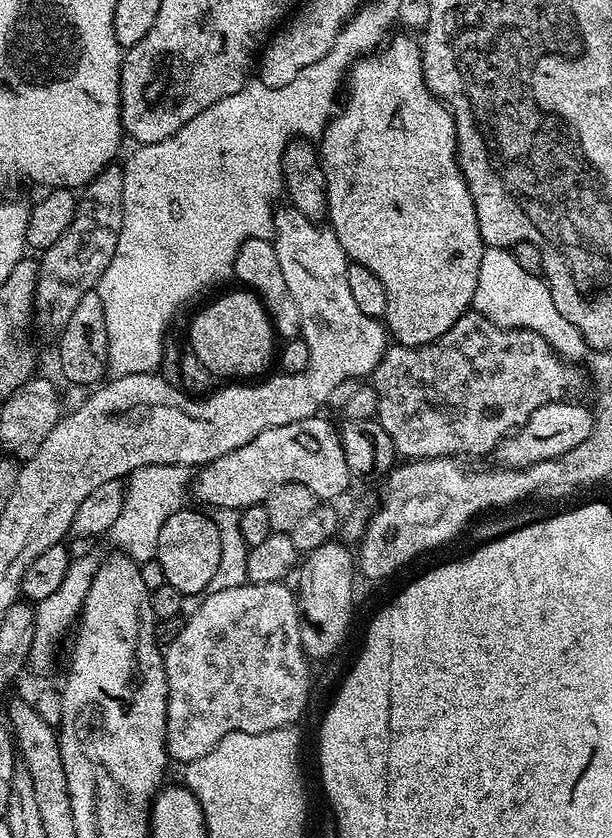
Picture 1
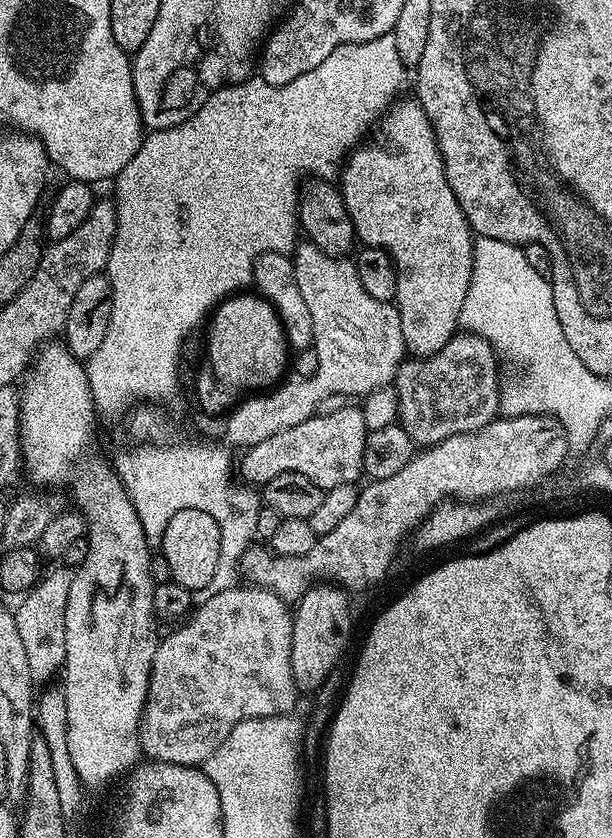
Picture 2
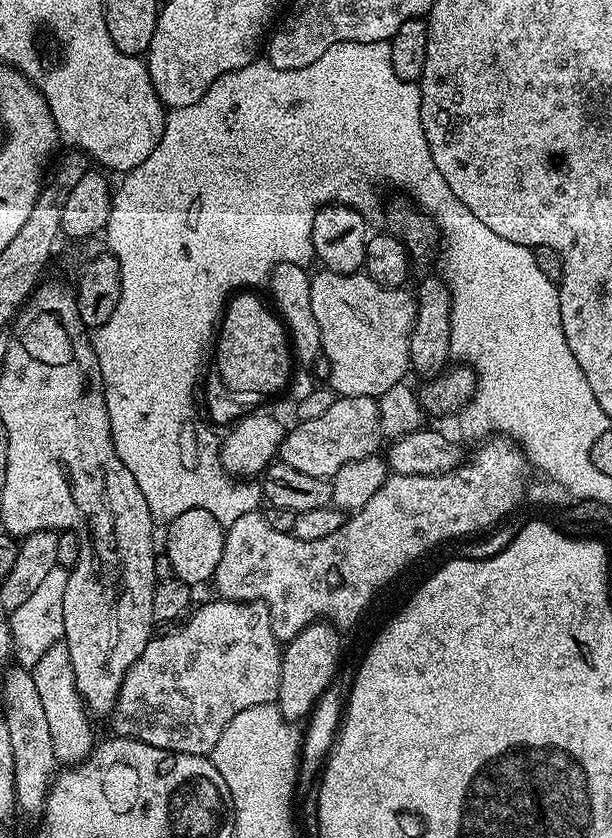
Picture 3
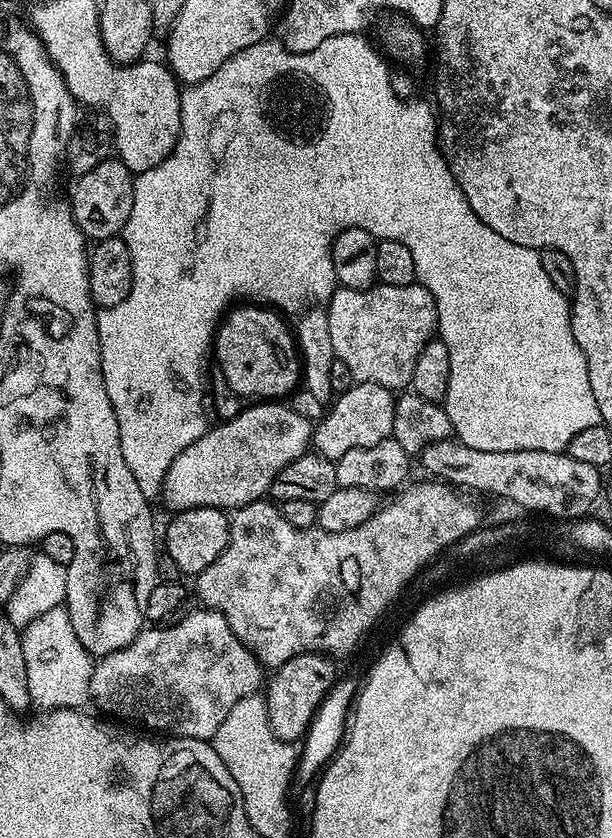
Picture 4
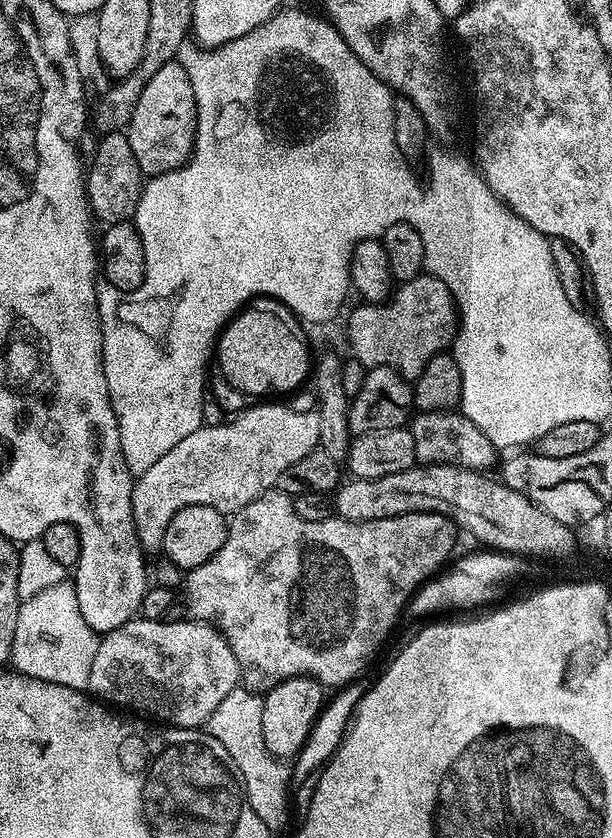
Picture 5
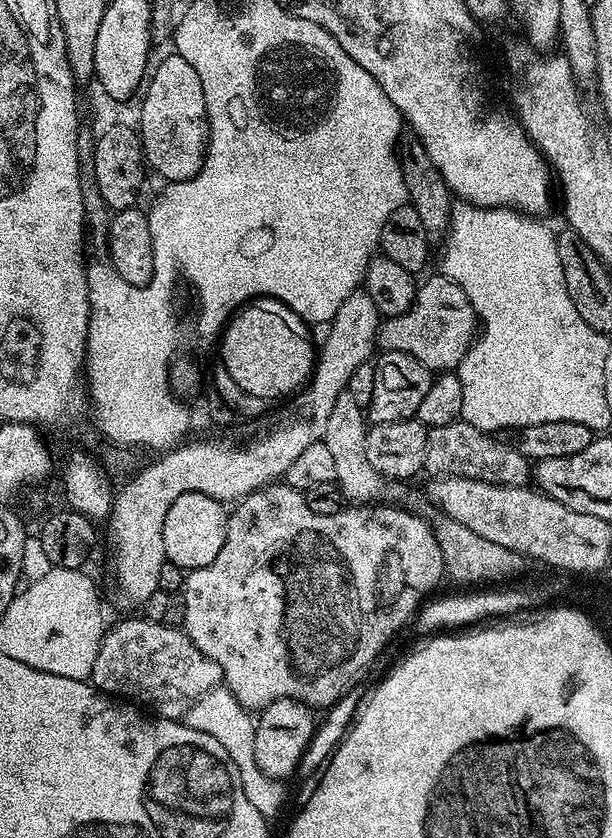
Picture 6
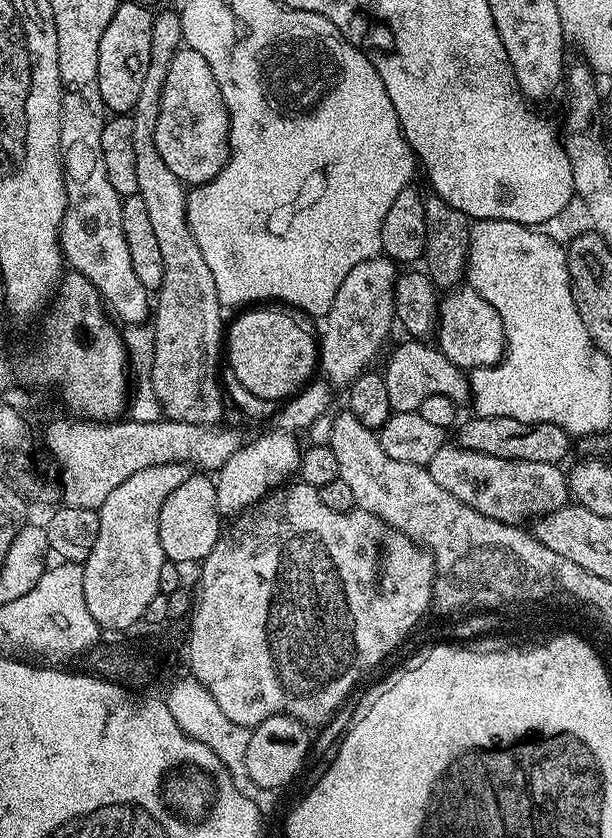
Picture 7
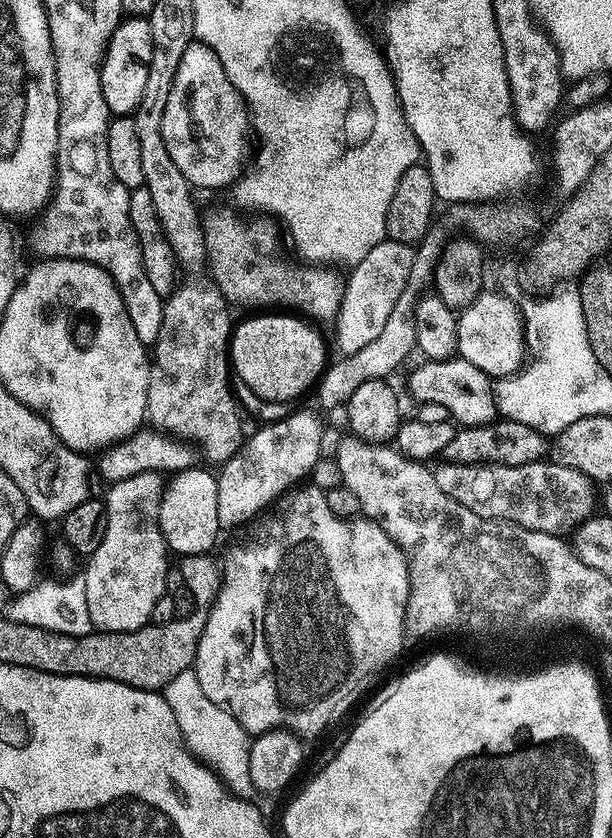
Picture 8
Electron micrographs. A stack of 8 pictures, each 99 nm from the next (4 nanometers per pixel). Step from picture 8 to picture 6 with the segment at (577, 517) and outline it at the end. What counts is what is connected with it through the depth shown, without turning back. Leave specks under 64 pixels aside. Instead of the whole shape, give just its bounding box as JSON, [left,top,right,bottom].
[424,418,530,488]

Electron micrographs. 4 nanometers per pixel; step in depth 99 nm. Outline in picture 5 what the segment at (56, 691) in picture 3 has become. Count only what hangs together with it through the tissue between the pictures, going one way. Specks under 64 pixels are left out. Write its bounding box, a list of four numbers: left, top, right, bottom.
[10,583,100,690]

